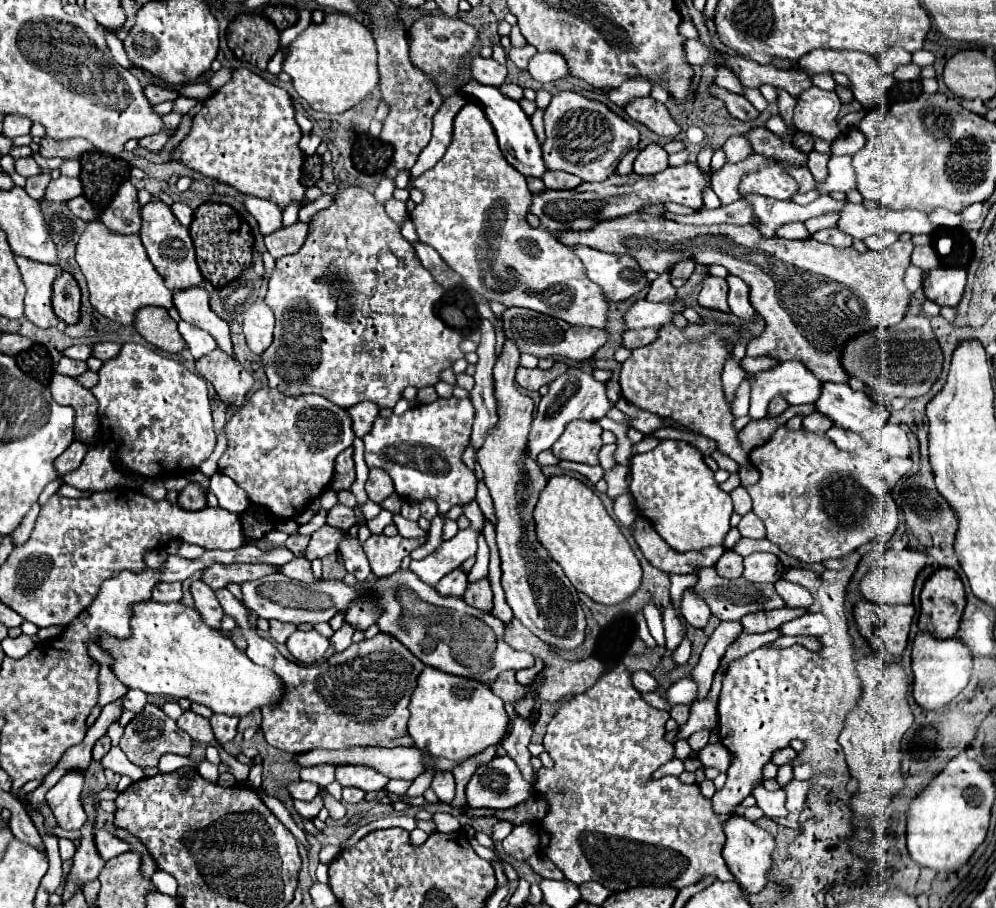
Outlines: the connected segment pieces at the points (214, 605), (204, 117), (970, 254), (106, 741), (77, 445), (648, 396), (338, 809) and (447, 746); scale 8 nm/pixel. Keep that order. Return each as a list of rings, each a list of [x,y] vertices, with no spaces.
[[[194,581],[192,583],[192,597],[194,597],[194,603],[196,603],[196,609],[200,611],[204,623],[216,631],[220,631],[224,637],[230,637],[232,639],[232,633],[230,631],[224,631],[220,627],[220,621],[224,617],[224,611],[216,599],[216,593],[214,589],[210,589],[204,581]]]
[[[246,67],[234,69],[232,79],[204,101],[202,111],[194,117],[190,135],[174,151],[174,159],[198,171],[204,177],[232,185],[246,195],[274,201],[276,205],[280,205],[280,209],[284,209],[290,201],[302,203],[306,191],[306,187],[300,183],[304,155],[298,149],[298,141],[302,131],[294,121],[294,113],[296,111],[292,107],[290,95],[282,87],[268,83],[266,79],[262,79],[260,75],[256,75]]]
[[[960,229],[960,237],[956,237],[952,253],[940,259],[942,267],[964,267],[968,269],[970,261],[974,259],[974,243],[968,237],[968,233],[964,229]]]
[[[104,735],[104,737],[100,737],[100,741],[96,741],[94,751],[92,751],[92,759],[100,763],[100,761],[102,761],[102,757],[108,753],[108,749],[110,749],[110,737],[108,737],[108,735]]]
[[[74,441],[74,443],[70,445],[70,449],[64,451],[64,453],[54,461],[54,467],[56,467],[58,475],[62,477],[62,475],[78,469],[80,463],[82,463],[82,459],[84,459],[84,455],[86,455],[86,445],[80,443],[80,441]]]
[[[708,319],[704,325],[690,323],[686,329],[668,323],[660,329],[660,337],[654,343],[634,349],[630,359],[622,363],[620,387],[624,399],[636,407],[652,411],[664,419],[674,419],[682,427],[714,439],[718,451],[742,467],[748,463],[748,453],[740,447],[738,431],[732,425],[734,415],[724,399],[720,371],[728,349],[720,337],[734,337],[736,341],[752,339],[748,333],[738,333],[734,327],[718,325]]]
[[[322,791],[322,795],[324,795],[324,807],[330,811],[330,817],[332,817],[332,819],[342,819],[342,817],[346,815],[344,805],[342,805],[340,801],[332,799],[332,795],[330,795],[328,791]]]
[[[424,667],[410,701],[408,733],[412,735],[414,745],[432,757],[464,761],[482,753],[486,747],[504,741],[508,733],[508,713],[504,701],[486,685]]]

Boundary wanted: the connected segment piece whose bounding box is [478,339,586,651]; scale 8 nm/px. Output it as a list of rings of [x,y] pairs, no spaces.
[[[506,339],[502,353],[494,365],[496,399],[498,399],[498,425],[486,437],[484,447],[478,451],[478,463],[484,471],[484,483],[494,499],[494,513],[498,517],[496,541],[502,559],[502,589],[506,603],[514,611],[514,617],[524,627],[532,629],[536,637],[548,641],[558,651],[572,651],[584,643],[586,619],[578,601],[576,589],[560,567],[548,557],[548,551],[536,541],[532,527],[532,509],[538,495],[546,485],[546,477],[540,465],[526,457],[524,441],[532,423],[534,403],[530,397],[514,389],[514,375],[520,367],[520,349],[514,341]]]

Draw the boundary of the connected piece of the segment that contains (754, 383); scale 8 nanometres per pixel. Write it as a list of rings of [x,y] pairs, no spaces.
[[[784,361],[778,367],[756,373],[750,381],[749,416],[764,419],[768,403],[776,395],[784,395],[790,405],[814,403],[820,397],[822,381],[814,377],[800,361]]]

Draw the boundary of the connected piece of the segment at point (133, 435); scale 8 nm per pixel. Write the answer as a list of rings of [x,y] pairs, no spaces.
[[[136,343],[122,345],[120,355],[112,361],[106,361],[98,375],[100,381],[96,387],[92,387],[92,393],[100,403],[98,415],[104,425],[102,437],[104,443],[112,449],[114,463],[122,471],[132,471],[148,479],[164,479],[178,469],[200,467],[200,463],[210,457],[216,443],[216,433],[212,429],[212,411],[206,381],[202,377],[190,373],[178,361],[162,357],[156,351]]]

